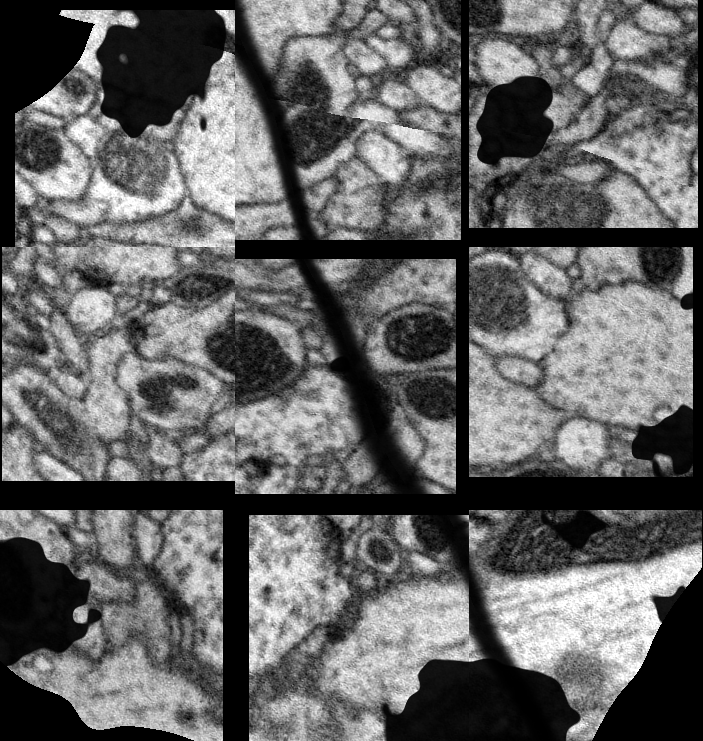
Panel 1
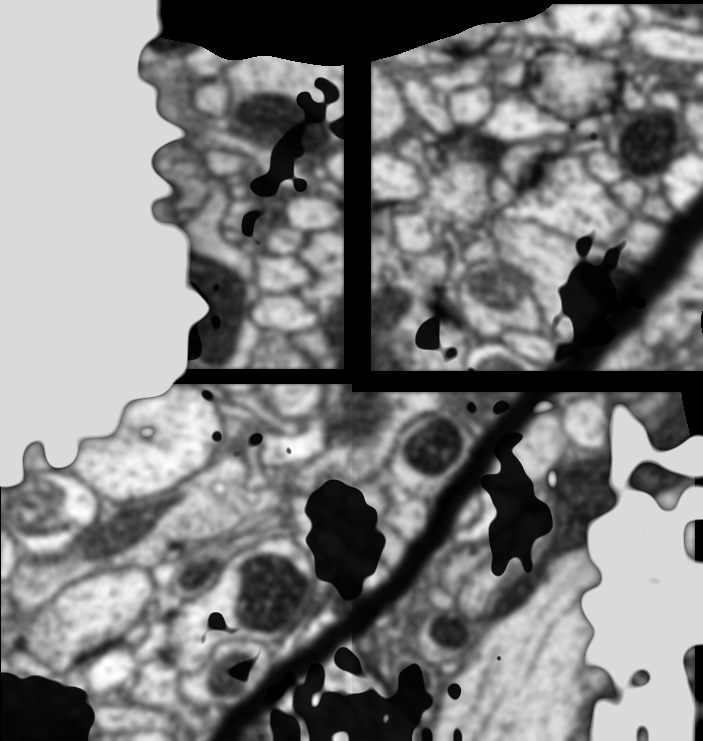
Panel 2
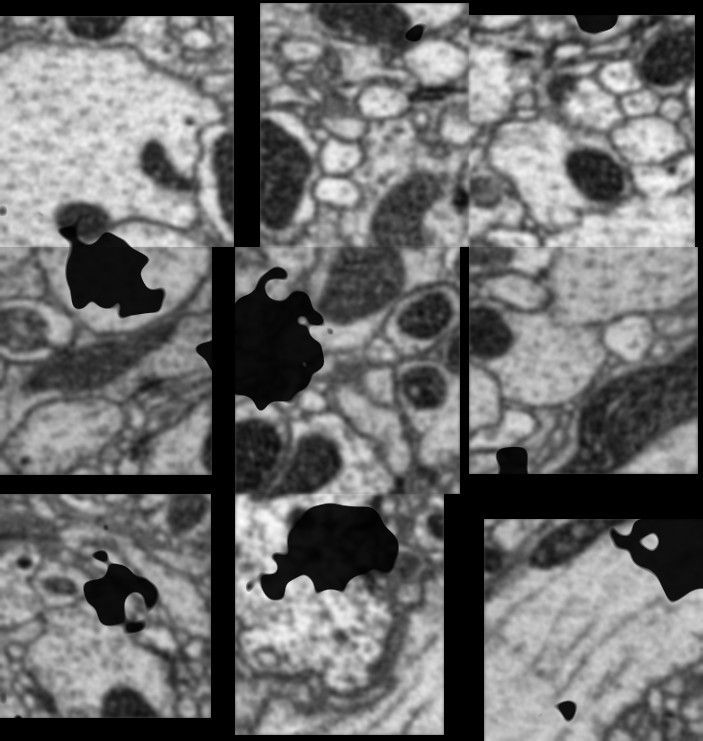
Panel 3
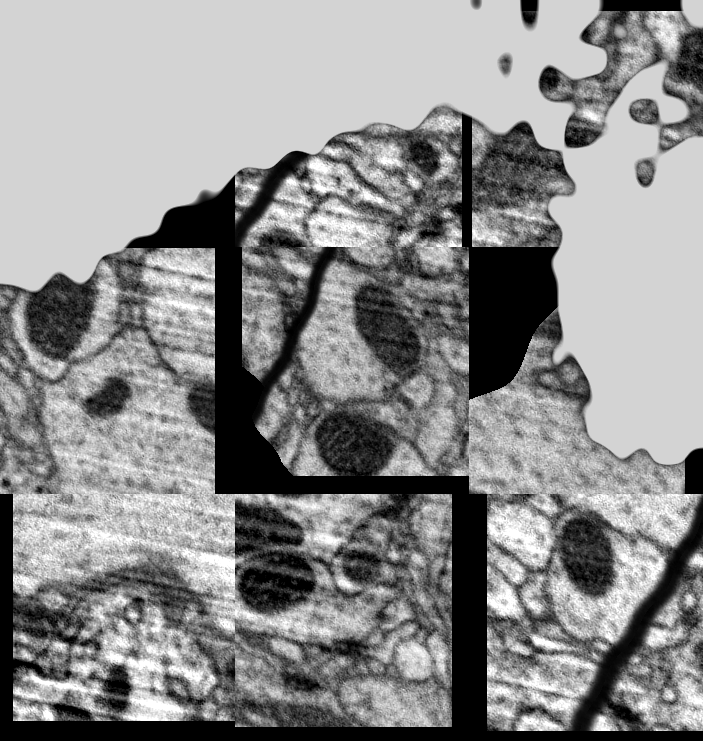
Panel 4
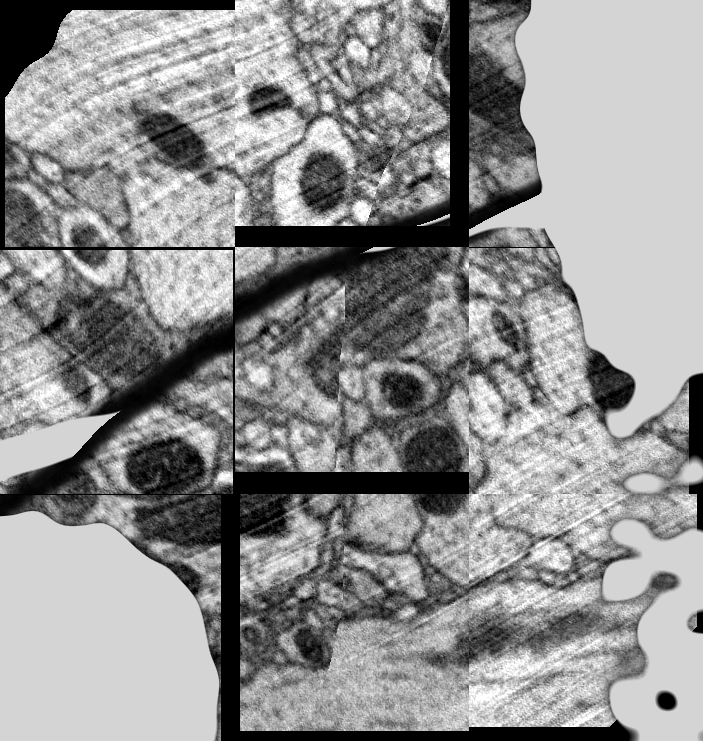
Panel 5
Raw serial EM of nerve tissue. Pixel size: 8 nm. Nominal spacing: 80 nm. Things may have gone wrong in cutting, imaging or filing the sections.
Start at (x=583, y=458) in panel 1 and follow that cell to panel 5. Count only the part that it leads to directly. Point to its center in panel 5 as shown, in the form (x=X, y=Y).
(x=547, y=554)

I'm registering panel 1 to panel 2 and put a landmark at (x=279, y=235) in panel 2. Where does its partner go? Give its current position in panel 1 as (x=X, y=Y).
(x=385, y=85)

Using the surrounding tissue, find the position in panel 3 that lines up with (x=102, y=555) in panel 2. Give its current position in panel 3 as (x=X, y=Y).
(x=83, y=378)

